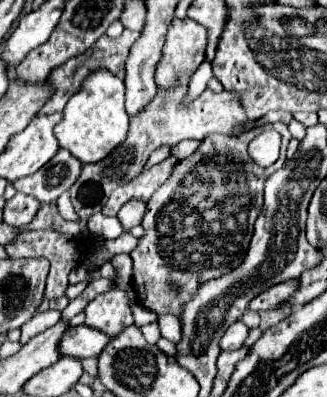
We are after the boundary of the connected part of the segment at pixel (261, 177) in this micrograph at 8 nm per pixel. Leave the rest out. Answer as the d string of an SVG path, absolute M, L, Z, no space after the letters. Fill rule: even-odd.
M275 124L275 130L283 136L281 144L281 156L279 160L269 168L255 166L253 172L253 160L247 154L249 142L261 134L263 130L251 130L239 138L233 136L213 136L203 138L199 148L185 160L181 160L169 180L151 196L147 202L147 212L141 222L145 234L139 238L137 248L129 254L133 260L133 290L137 296L137 302L157 316L173 314L181 316L183 304L195 296L197 288L203 280L211 280L215 276L223 276L225 272L231 272L243 262L243 256L247 254L251 236L253 236L253 224L263 208L263 182L267 176L271 176L275 170L279 170L285 164L285 150L291 140L291 134L285 124ZM169 284L179 284L181 292L175 296L169 290Z

